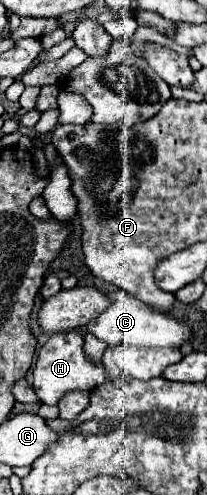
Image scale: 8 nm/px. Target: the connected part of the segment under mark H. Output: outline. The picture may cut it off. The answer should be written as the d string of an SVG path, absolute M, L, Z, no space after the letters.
M80 331L70 333L54 333L38 353L38 359L34 363L34 391L38 393L40 401L46 405L58 405L58 401L70 393L70 391L92 391L108 381L106 369L102 363L94 363L84 353L84 337Z

